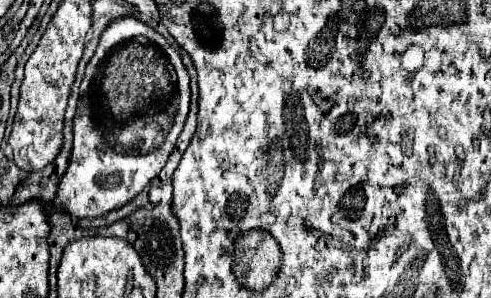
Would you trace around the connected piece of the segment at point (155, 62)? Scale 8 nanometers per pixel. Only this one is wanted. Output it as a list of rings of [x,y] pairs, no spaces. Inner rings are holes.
[[[118,18],[106,26],[106,32],[102,34],[100,44],[96,48],[96,54],[86,66],[80,90],[82,98],[78,104],[78,114],[74,118],[72,158],[66,174],[60,180],[58,198],[54,202],[77,220],[106,215],[110,210],[120,208],[132,198],[136,198],[138,192],[142,192],[166,164],[190,110],[188,70],[182,64],[178,48],[172,46],[164,36],[158,36],[154,28],[146,26],[138,18]],[[148,106],[156,106],[160,110],[160,116],[138,116]],[[130,124],[134,124],[136,132],[128,132]],[[110,174],[114,174],[114,182],[108,182]]]

